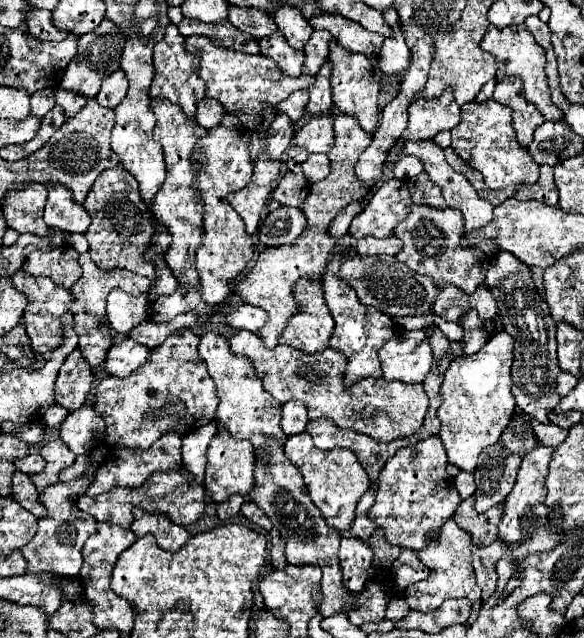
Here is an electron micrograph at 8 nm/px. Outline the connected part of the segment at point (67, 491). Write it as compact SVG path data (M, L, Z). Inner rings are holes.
M78 477L70 483L56 483L46 487L46 491L40 495L42 505L48 509L48 517L38 521L38 533L34 539L22 547L22 553L28 561L28 573L38 573L38 571L50 571L58 575L68 575L68 577L78 577L80 567L82 567L82 549L86 539L98 529L98 521L90 517L90 513L82 511L76 507L76 499L86 493L88 485L92 485L90 477Z

